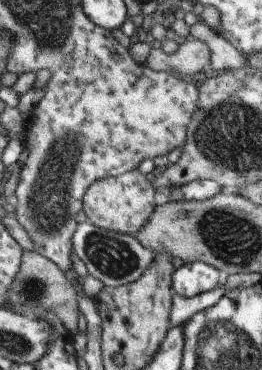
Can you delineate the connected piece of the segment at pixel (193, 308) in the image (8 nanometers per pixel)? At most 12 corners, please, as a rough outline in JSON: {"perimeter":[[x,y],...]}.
{"perimeter":[[223,285],[191,298],[176,297],[169,327],[184,324],[195,313],[219,302]]}

